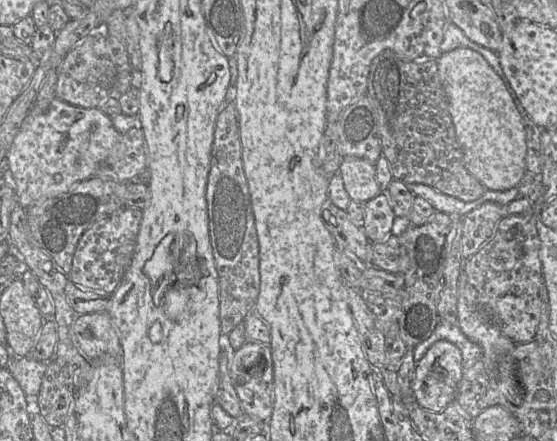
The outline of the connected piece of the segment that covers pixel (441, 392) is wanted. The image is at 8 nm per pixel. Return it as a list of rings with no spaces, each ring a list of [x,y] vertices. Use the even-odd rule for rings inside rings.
[[[446,340],[436,341],[415,366],[412,389],[416,401],[429,411],[443,411],[454,401],[462,374],[462,354],[459,348]]]

